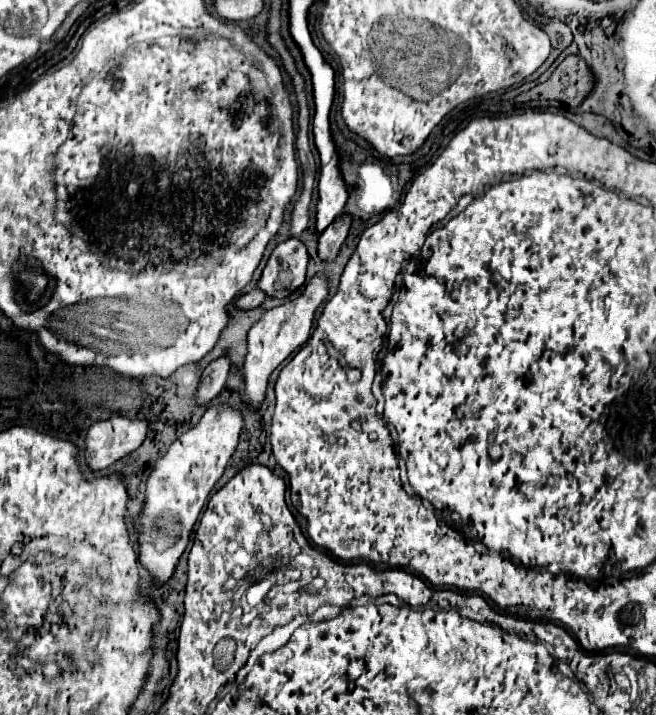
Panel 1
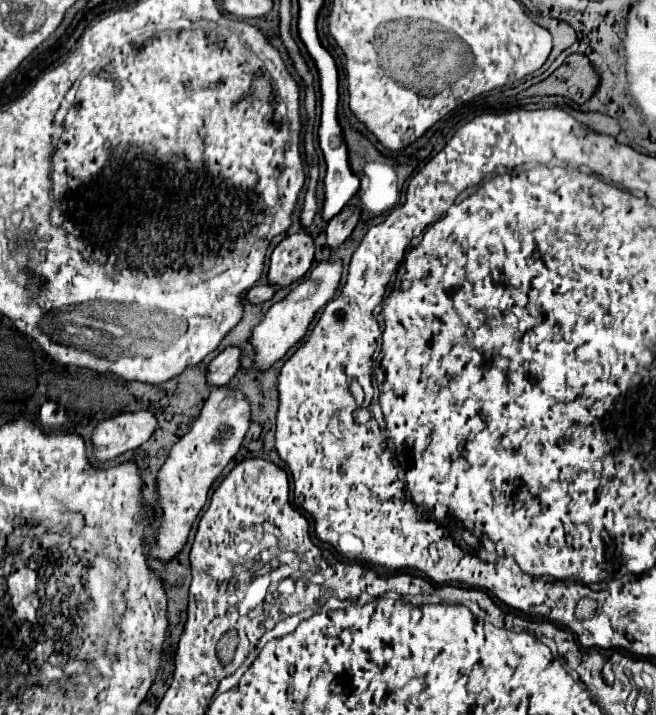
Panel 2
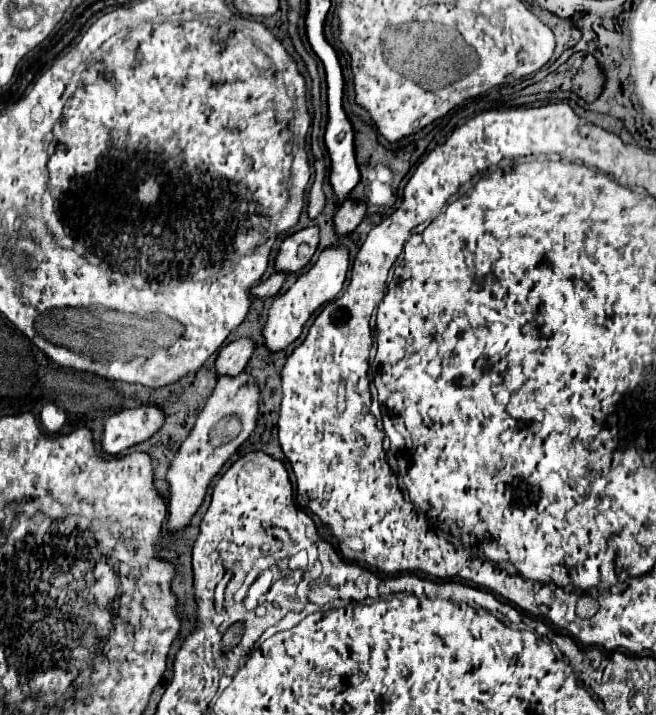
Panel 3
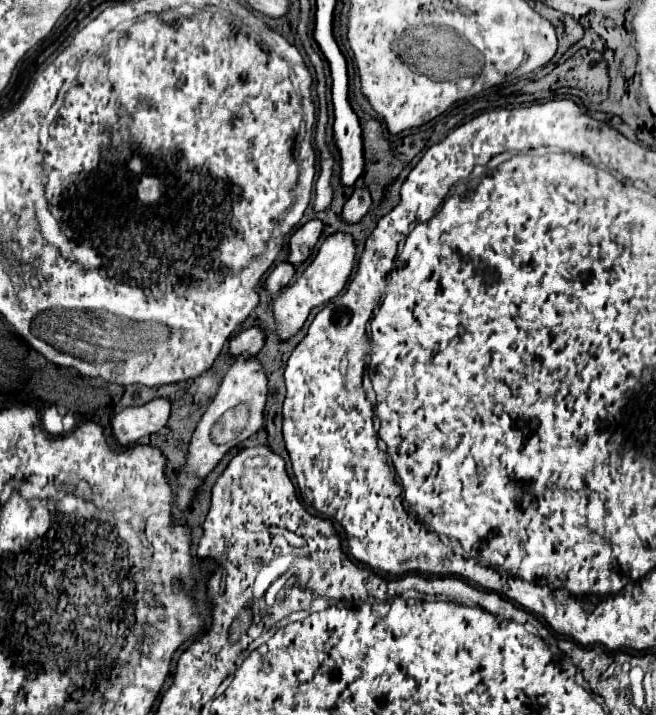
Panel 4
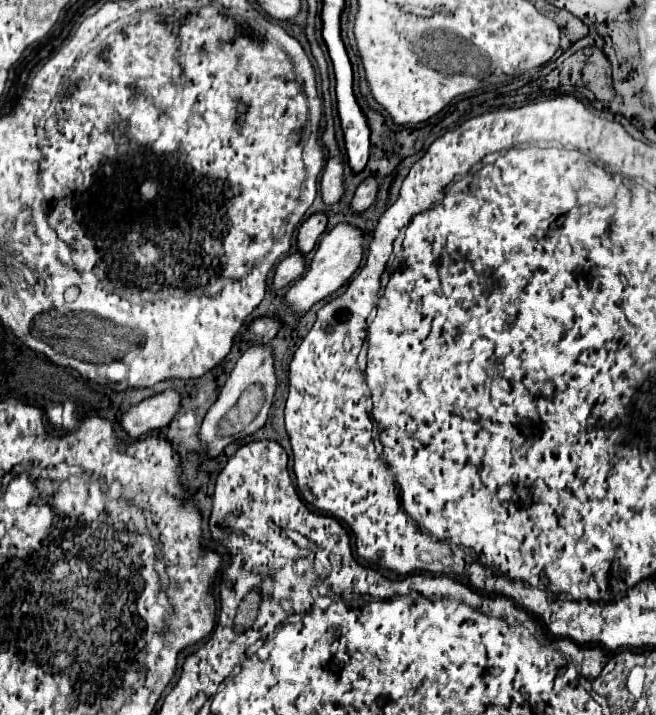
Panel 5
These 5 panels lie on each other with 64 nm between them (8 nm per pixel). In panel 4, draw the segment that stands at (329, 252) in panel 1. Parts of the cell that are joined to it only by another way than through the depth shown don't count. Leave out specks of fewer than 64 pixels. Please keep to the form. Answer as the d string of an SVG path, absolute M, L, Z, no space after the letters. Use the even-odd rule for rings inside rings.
M358 188L354 190L354 194L346 200L344 208L342 208L342 220L346 224L356 224L364 218L364 214L368 212L372 204L372 198L370 198L370 190L368 188Z

